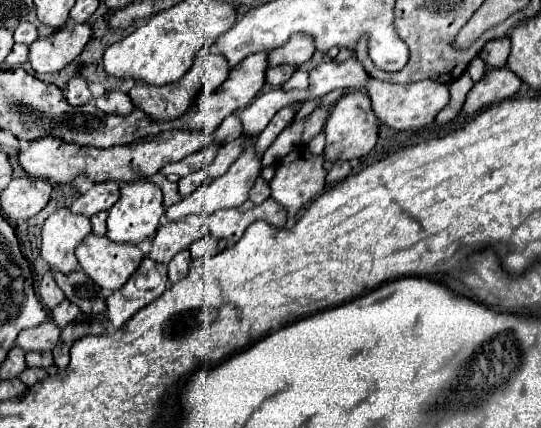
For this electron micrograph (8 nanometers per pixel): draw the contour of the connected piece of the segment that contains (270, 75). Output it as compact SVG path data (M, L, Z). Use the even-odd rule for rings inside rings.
M293 65L269 67L269 69L267 69L267 83L279 87L279 85L283 85L283 83L285 83L285 81L295 73L295 71L297 71L297 67L293 67Z

